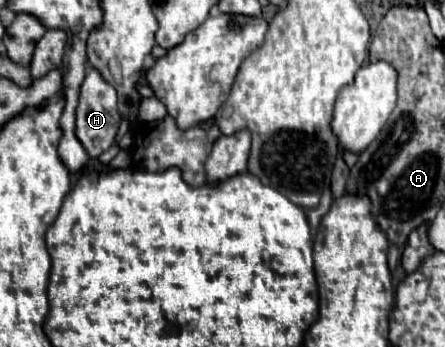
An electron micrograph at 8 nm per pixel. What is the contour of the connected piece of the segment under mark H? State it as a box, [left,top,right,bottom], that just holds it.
[76,68,120,158]

